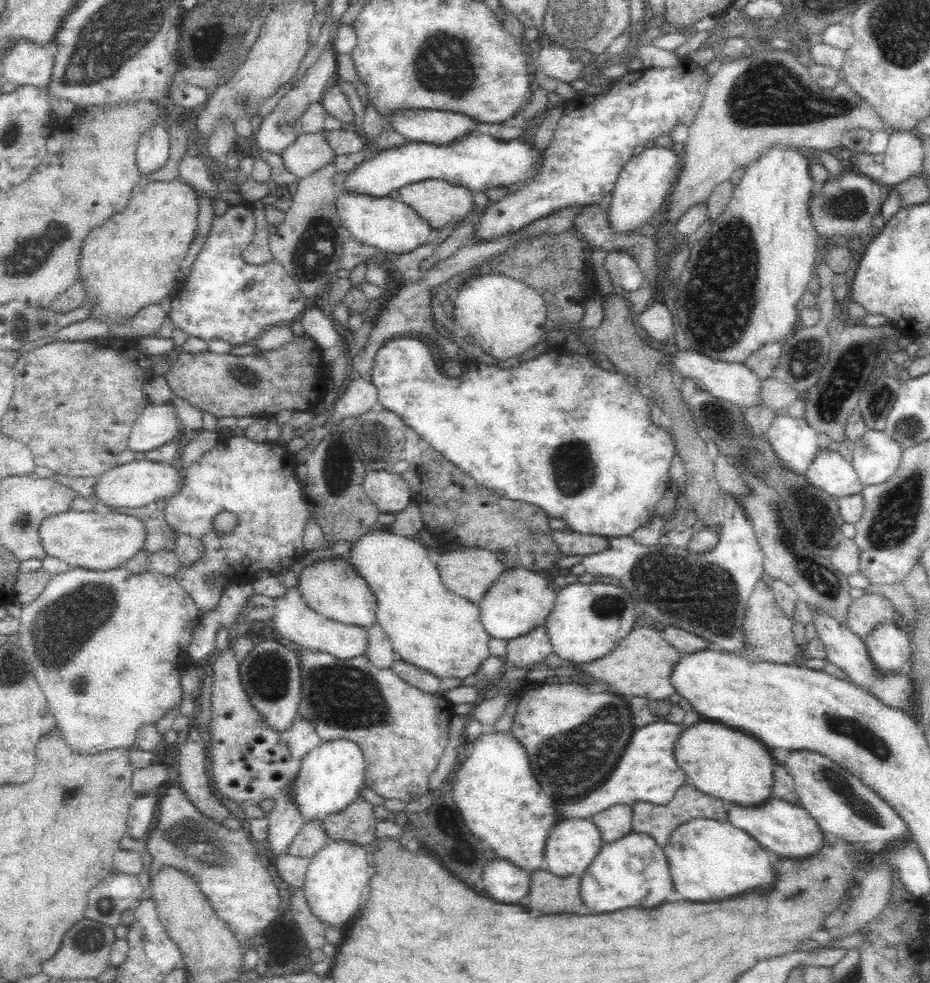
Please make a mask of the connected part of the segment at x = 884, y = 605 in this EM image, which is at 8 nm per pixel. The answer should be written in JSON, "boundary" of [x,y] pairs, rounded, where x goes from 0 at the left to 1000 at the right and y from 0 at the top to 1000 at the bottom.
{"boundary":[[[929,604],[915,612],[908,635],[927,652],[948,634],[961,632],[962,620],[944,604]]]}

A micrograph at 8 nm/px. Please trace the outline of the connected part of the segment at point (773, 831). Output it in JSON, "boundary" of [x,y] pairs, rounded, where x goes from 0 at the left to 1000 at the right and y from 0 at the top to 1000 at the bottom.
{"boundary":[[[829,810],[817,820],[796,820],[790,816],[782,816],[780,820],[782,834],[787,840],[804,847],[817,861],[839,872],[870,873],[871,869],[877,869],[877,865],[886,861],[886,844],[871,831],[869,825],[857,817]]]}

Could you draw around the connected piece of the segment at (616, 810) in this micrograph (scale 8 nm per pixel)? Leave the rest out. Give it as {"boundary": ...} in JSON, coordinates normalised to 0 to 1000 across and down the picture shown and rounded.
{"boundary":[[[660,819],[647,827],[637,829],[634,833],[639,835],[641,841],[645,843],[645,852],[649,858],[657,858],[672,848],[678,846],[678,819]]]}

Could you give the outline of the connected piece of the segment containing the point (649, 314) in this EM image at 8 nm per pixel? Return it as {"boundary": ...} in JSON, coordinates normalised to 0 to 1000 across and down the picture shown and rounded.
{"boundary":[[[699,307],[687,319],[686,326],[699,343],[718,349],[725,335],[725,326],[723,326],[720,311],[716,311],[716,307]]]}

